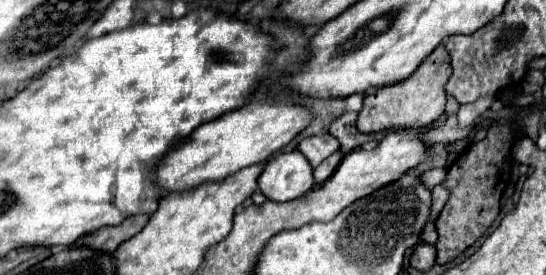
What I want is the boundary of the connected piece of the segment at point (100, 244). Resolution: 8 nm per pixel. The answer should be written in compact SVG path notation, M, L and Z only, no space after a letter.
M132 215L126 221L122 221L120 225L114 227L102 227L96 233L84 237L84 245L92 247L92 249L102 249L102 251L116 251L116 247L124 241L128 241L130 237L134 237L146 223L148 223L150 215Z

